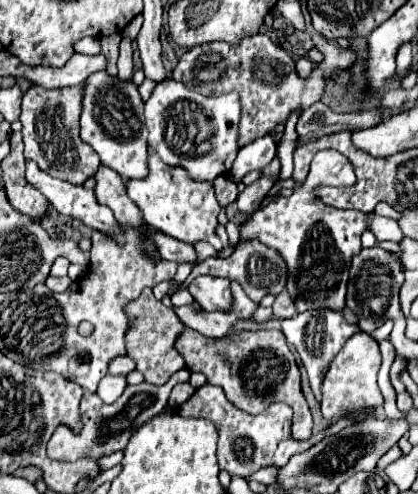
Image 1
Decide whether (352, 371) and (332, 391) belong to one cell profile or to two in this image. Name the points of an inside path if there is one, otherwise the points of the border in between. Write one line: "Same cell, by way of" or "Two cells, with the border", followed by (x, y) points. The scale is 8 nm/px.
Same cell, by way of (344, 382)

